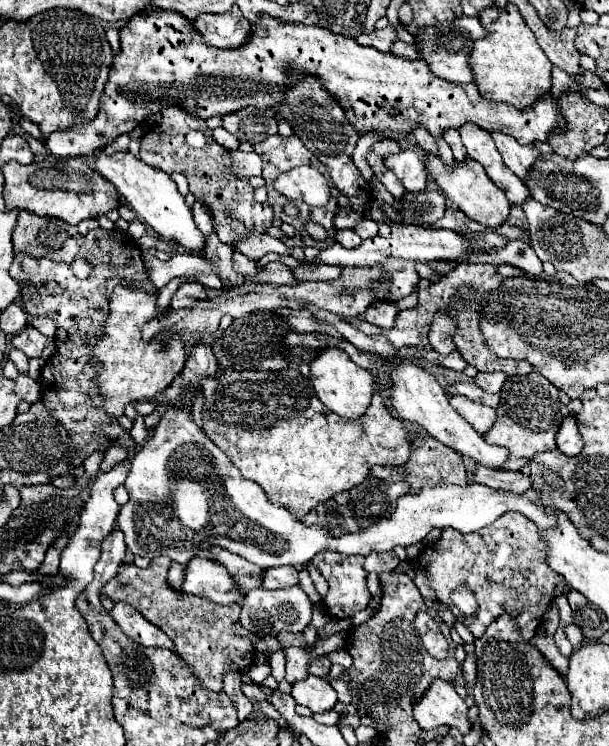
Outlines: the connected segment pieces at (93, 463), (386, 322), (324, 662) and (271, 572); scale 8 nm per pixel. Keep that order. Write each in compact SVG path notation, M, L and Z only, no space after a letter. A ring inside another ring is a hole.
M97 451L97 453L89 455L89 457L83 461L83 467L85 467L85 475L87 475L87 477L93 477L93 475L99 473L99 463L103 461L103 457L105 457L105 453Z
M377 303L375 307L369 307L365 311L365 321L381 327L381 329L391 329L395 325L395 317L397 317L399 309L393 303Z
M321 655L321 657L313 659L307 667L309 675L317 675L317 677L325 677L329 673L329 669L331 669L331 661L329 661L327 655Z
M271 567L263 575L265 589L287 589L299 585L299 573L293 567Z

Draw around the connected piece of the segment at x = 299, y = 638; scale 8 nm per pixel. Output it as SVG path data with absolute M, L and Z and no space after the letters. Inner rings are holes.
M279 633L279 643L281 647L305 647L305 641L303 641L303 635L295 635L295 633Z

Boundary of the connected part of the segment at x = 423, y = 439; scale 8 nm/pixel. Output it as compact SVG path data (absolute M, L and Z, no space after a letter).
M417 435L411 441L411 457L409 463L401 467L373 467L369 471L373 477L385 481L407 481L411 485L411 493L419 493L423 487L431 485L465 485L465 461L461 455L455 455L449 447L443 447L429 435Z

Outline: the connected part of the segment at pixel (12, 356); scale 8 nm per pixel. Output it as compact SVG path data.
M11 349L9 351L9 355L7 355L7 359L17 367L17 371L19 373L27 373L29 371L29 359L23 355L23 351L15 351L15 349Z

